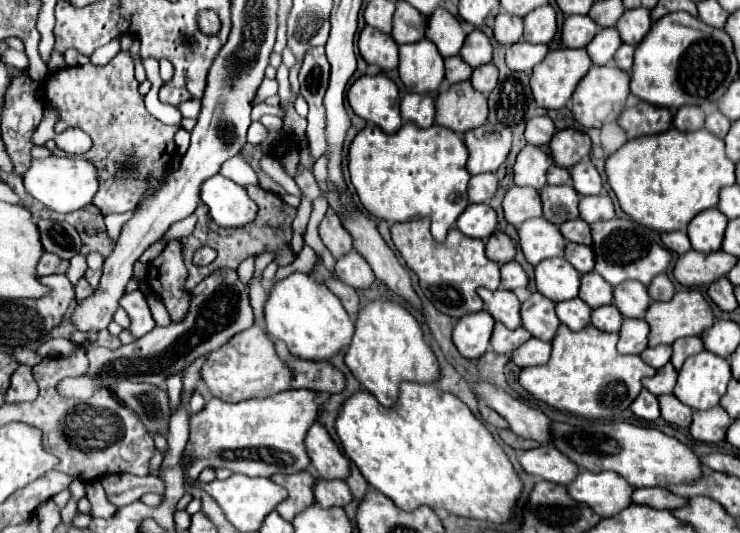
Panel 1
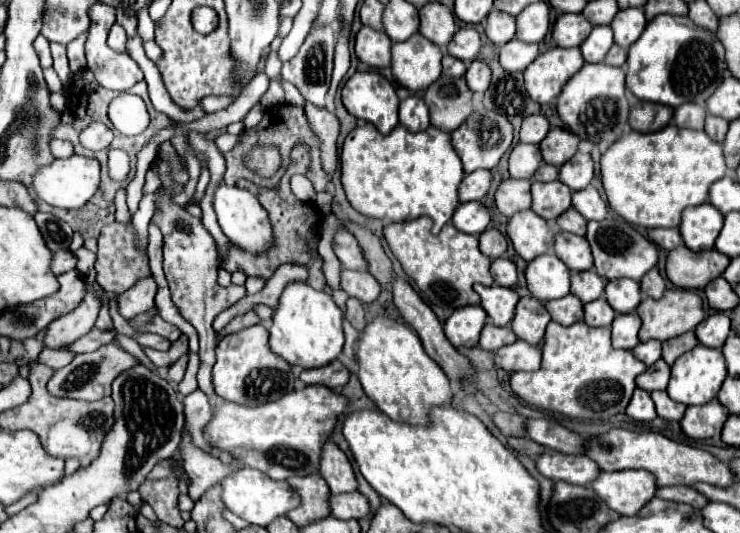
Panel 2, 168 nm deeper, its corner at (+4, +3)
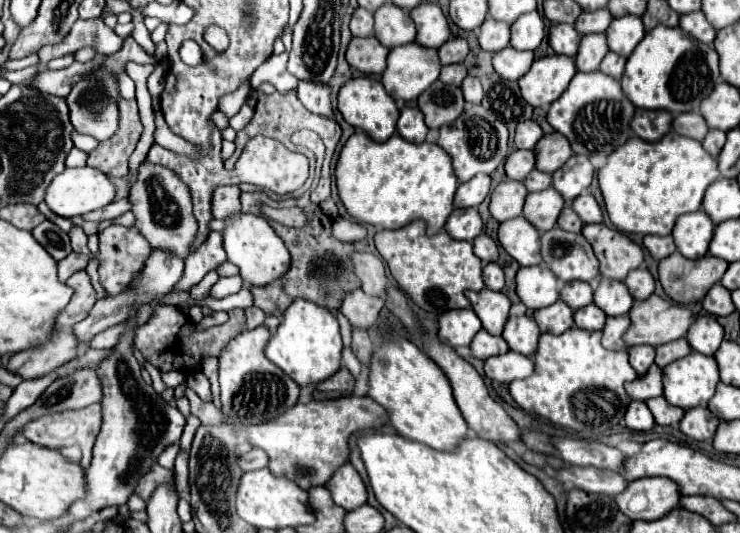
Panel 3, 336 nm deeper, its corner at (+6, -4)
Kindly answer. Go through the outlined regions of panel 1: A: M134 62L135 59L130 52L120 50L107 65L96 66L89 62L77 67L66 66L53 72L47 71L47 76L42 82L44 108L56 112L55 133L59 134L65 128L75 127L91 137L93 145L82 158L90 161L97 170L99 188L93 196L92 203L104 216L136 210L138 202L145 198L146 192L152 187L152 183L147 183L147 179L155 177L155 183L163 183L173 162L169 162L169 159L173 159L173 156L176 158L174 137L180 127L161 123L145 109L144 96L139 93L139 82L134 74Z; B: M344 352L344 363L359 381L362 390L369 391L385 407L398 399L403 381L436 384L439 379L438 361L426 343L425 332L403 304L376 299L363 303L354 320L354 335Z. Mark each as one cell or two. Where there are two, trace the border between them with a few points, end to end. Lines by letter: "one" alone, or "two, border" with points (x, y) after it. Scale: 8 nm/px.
A: one
B: one

